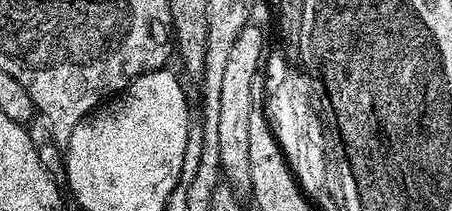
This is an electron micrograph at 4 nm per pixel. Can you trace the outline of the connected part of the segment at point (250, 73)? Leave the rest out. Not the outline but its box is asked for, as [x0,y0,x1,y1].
[217,23,265,195]

